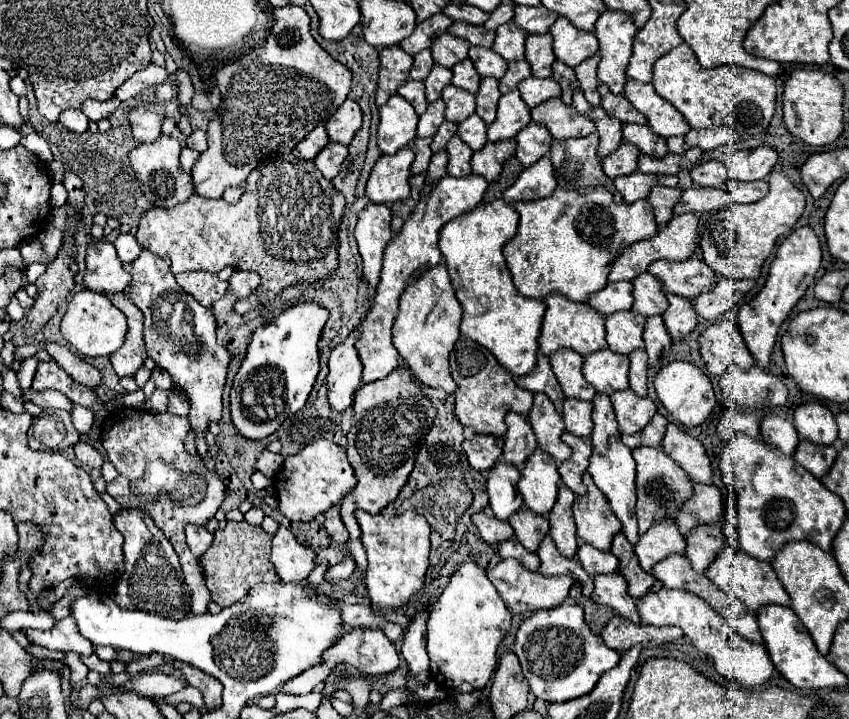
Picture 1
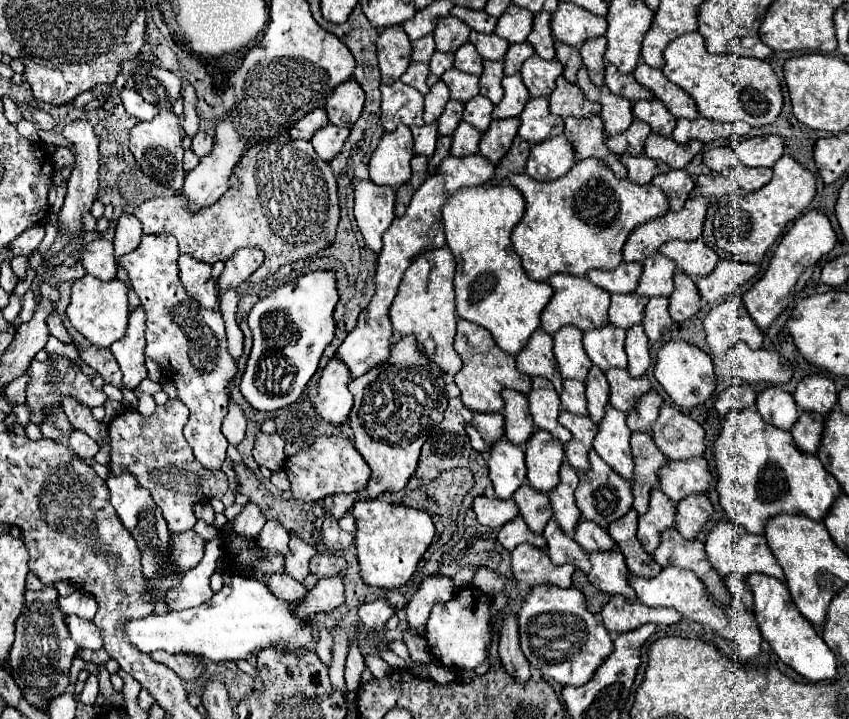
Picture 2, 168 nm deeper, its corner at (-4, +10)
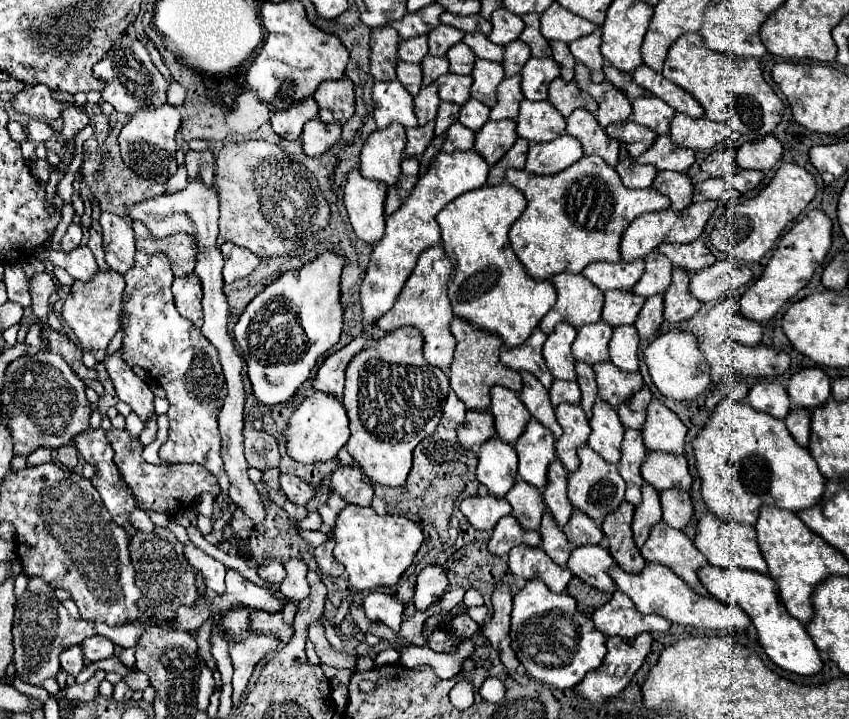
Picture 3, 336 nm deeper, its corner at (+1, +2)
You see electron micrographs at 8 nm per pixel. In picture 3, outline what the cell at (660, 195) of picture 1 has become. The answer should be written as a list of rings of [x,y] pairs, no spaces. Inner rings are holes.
[[[658,171],[652,187],[670,197],[674,211],[682,211],[692,203],[694,185],[692,185],[692,181],[690,181],[690,177],[686,173]]]

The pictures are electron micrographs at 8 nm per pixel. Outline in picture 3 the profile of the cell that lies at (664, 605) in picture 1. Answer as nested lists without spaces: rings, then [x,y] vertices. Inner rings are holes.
[[[646,561],[644,569],[640,573],[626,573],[618,565],[612,565],[608,569],[608,575],[616,583],[620,591],[624,591],[636,605],[640,613],[656,613],[666,617],[672,623],[678,625],[690,625],[690,627],[700,627],[700,629],[722,629],[722,627],[732,627],[738,631],[744,631],[750,623],[748,615],[738,607],[730,603],[722,603],[714,597],[702,597],[694,593],[676,573],[672,573],[668,567],[660,563]]]

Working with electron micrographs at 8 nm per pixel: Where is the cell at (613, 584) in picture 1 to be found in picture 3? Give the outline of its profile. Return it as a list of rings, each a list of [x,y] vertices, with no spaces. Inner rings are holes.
[[[584,545],[584,547],[576,547],[570,553],[570,561],[566,563],[566,567],[578,575],[582,581],[586,581],[588,585],[594,585],[600,591],[614,591],[614,581],[610,579],[610,575],[606,573],[606,569],[614,563],[610,551],[602,545]]]

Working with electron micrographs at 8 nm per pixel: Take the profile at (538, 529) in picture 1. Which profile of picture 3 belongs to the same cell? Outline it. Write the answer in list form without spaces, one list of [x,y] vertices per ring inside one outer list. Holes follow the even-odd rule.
[[[518,477],[512,489],[506,493],[506,499],[512,505],[514,517],[524,529],[538,529],[546,503],[542,499],[542,493],[534,489],[534,485],[526,485],[526,481]]]

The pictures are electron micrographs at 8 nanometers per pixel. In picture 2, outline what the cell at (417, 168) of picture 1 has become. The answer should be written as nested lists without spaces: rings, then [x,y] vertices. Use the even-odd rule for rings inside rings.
[[[423,125],[415,127],[413,139],[415,139],[415,155],[427,155],[431,157],[435,151],[435,141],[437,141],[437,125]]]

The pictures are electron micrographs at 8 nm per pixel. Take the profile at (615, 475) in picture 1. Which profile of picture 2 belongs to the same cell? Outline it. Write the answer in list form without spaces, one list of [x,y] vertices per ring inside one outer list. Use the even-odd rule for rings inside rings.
[[[607,405],[607,413],[599,423],[599,433],[595,437],[597,455],[615,471],[621,473],[625,481],[633,483],[633,455],[629,447],[631,431],[625,423],[625,413]]]

